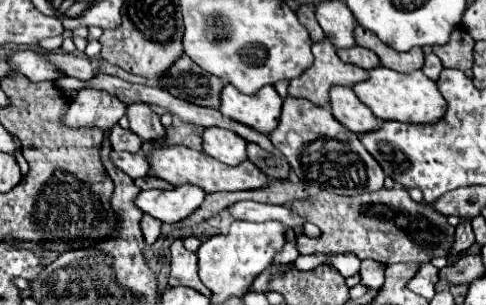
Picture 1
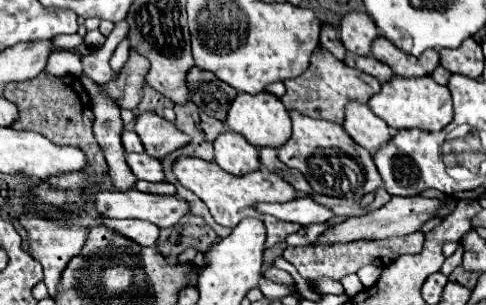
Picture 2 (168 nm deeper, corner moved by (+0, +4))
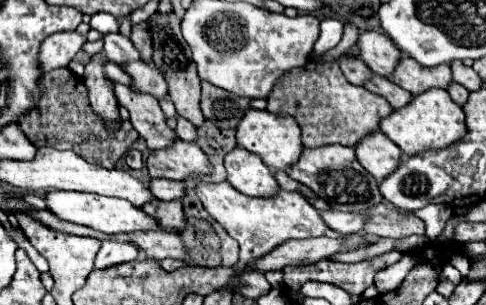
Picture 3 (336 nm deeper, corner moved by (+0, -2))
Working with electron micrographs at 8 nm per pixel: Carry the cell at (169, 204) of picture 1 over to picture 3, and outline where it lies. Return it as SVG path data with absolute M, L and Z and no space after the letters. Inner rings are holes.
M50 191L44 199L46 209L52 211L58 219L70 221L76 225L86 225L102 233L130 233L130 231L148 231L158 229L148 215L144 215L142 209L132 207L124 199L116 197L102 197L102 195L88 195L88 193L76 193L76 191Z

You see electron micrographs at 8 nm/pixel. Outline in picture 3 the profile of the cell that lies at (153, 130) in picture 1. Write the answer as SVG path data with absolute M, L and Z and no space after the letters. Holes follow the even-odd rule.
M176 139L176 147L168 151L150 153L146 167L154 179L176 179L184 181L192 175L210 175L212 165L206 153L196 143L186 143Z

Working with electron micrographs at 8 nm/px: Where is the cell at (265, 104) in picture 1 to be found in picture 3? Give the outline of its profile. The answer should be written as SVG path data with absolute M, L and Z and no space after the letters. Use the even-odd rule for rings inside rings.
M248 109L244 119L236 127L236 141L240 147L244 147L250 153L256 153L270 169L274 171L288 171L302 155L302 137L300 137L300 127L292 117L280 117L268 111L258 111L258 109Z

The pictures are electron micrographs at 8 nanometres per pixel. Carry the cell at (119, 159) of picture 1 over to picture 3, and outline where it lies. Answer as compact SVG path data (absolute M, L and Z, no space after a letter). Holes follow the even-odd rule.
M152 179L150 187L152 187L154 195L160 201L174 201L174 199L182 199L186 195L184 183L180 183L180 181L168 181L168 179L158 181L158 179Z

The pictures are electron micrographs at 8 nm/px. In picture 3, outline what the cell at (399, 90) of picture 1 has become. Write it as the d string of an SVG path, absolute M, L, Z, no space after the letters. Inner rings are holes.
M432 89L428 93L416 95L408 107L402 107L400 111L394 111L392 117L384 119L380 123L382 133L394 141L406 157L430 151L430 149L446 149L466 137L466 123L464 123L464 111L450 99L450 95L444 89Z

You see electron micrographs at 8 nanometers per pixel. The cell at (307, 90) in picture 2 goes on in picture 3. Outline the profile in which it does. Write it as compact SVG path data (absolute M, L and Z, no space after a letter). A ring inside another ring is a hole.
M308 61L304 67L292 69L278 79L268 97L266 111L292 115L302 129L304 147L324 147L334 143L356 147L366 135L380 131L380 121L392 115L394 109L384 97L348 83L336 61L322 65Z

